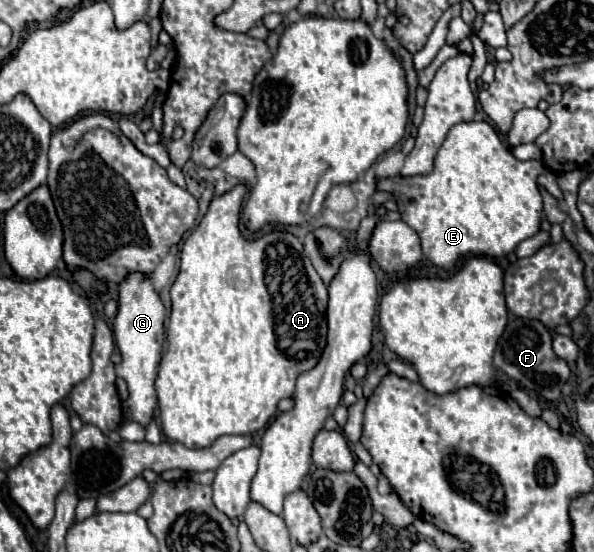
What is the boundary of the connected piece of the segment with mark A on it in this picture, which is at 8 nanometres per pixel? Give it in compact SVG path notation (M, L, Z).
M236 186L232 192L218 196L212 200L206 216L202 222L192 230L188 240L182 246L180 252L180 274L176 276L176 282L170 288L170 298L172 298L172 314L168 320L168 352L160 360L160 370L158 370L158 380L156 380L156 390L158 390L158 408L160 408L160 422L164 434L174 440L184 444L186 448L208 448L216 438L224 434L252 434L260 428L266 428L270 418L278 410L278 402L282 398L292 398L296 378L308 370L312 370L326 346L326 302L328 302L328 292L320 276L316 274L314 266L308 262L304 256L302 244L298 238L294 238L288 232L270 232L260 240L244 240L238 228L240 222L240 208L242 208L242 198L244 198L244 186Z

